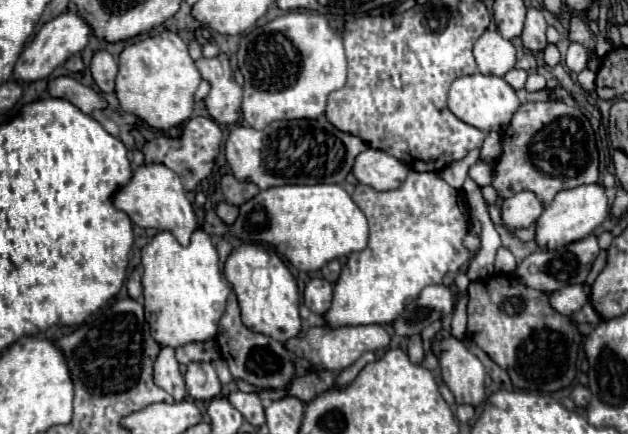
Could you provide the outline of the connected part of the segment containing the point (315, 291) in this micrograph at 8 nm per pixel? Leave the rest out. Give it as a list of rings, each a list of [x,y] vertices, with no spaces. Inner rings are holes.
[[[312,278],[304,288],[304,304],[314,314],[324,314],[332,302],[332,284],[324,278]]]

